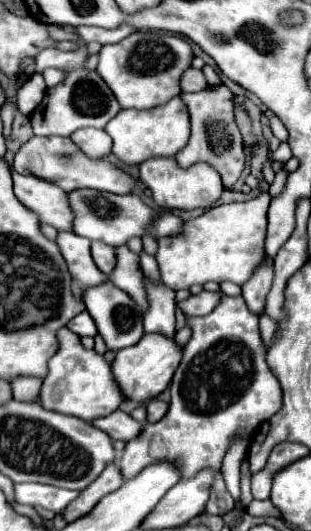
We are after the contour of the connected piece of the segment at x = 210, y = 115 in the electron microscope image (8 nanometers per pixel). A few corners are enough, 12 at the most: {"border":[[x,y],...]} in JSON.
{"border":[[224,85],[182,93],[192,135],[182,167],[206,161],[224,187],[240,177],[244,145]]}

